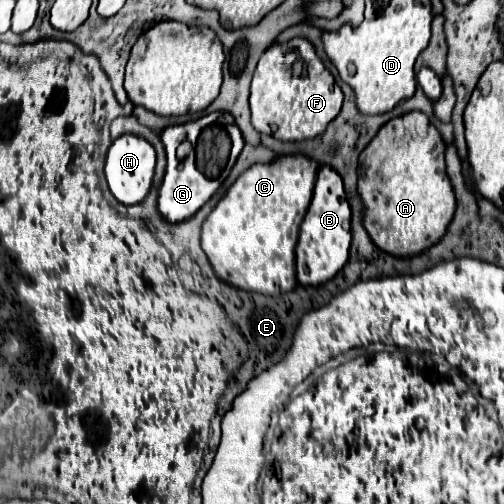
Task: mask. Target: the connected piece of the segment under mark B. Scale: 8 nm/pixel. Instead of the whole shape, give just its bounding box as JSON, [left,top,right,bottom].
[296,166,352,286]

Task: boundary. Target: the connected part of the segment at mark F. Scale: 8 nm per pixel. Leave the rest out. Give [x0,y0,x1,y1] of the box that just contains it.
[250,38,342,142]

